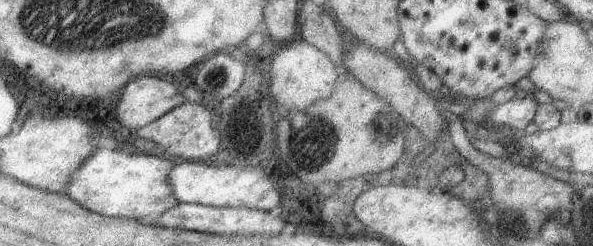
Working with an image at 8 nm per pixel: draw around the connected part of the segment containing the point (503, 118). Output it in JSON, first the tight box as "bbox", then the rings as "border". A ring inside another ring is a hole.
{"bbox":[487,93,538,133],"border":[[[530,93],[522,98],[513,98],[505,104],[496,104],[496,107],[490,111],[487,126],[506,125],[517,133],[522,132],[522,129],[533,121],[538,104]]]}

